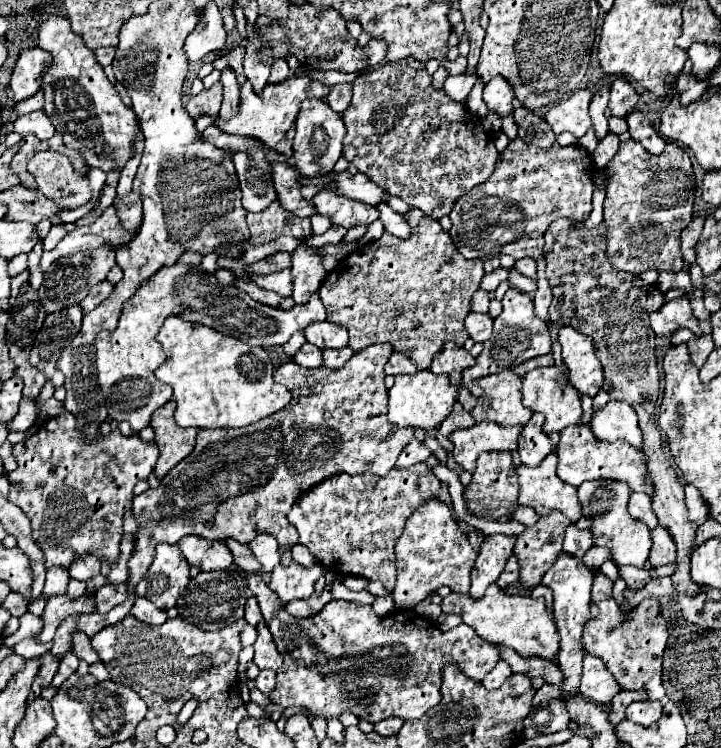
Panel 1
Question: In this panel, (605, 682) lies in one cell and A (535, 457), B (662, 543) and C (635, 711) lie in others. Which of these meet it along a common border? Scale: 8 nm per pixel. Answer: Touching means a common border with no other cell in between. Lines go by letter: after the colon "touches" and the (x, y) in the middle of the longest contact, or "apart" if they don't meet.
A: apart
B: apart
C: apart

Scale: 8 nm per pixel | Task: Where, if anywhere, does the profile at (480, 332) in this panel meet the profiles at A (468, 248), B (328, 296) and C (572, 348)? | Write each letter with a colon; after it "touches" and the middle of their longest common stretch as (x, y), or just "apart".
A: apart
B: touches (464, 324)
C: apart

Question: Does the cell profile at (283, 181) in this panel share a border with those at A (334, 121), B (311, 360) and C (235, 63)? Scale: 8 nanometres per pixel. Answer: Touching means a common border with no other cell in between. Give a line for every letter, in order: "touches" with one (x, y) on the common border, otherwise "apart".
A: touches (296, 169)
B: apart
C: apart

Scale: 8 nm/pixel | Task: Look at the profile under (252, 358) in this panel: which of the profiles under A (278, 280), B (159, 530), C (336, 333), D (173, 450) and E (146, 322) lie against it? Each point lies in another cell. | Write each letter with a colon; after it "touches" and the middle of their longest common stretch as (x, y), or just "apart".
A: apart
B: touches (262, 418)
C: apart
D: touches (175, 419)
E: touches (191, 322)

